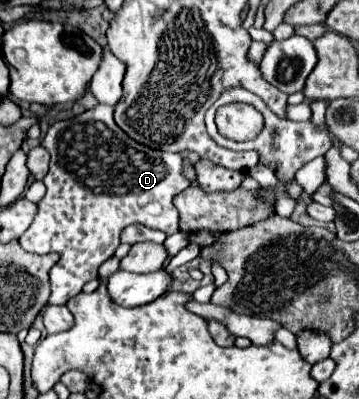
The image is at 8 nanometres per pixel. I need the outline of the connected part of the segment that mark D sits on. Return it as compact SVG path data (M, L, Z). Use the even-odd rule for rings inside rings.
M97 105L73 119L57 121L49 127L41 145L49 151L51 163L49 173L43 183L47 187L45 197L39 201L39 211L31 227L21 235L19 243L31 253L59 253L61 259L49 271L51 295L49 305L65 305L71 297L81 293L81 287L97 279L97 269L101 263L111 259L119 247L119 233L131 225L145 225L151 229L165 231L165 235L175 235L179 231L179 213L173 205L173 198L191 185L183 173L183 159L177 153L167 153L161 149L149 149L133 141L125 131L121 131L113 121L113 107Z

